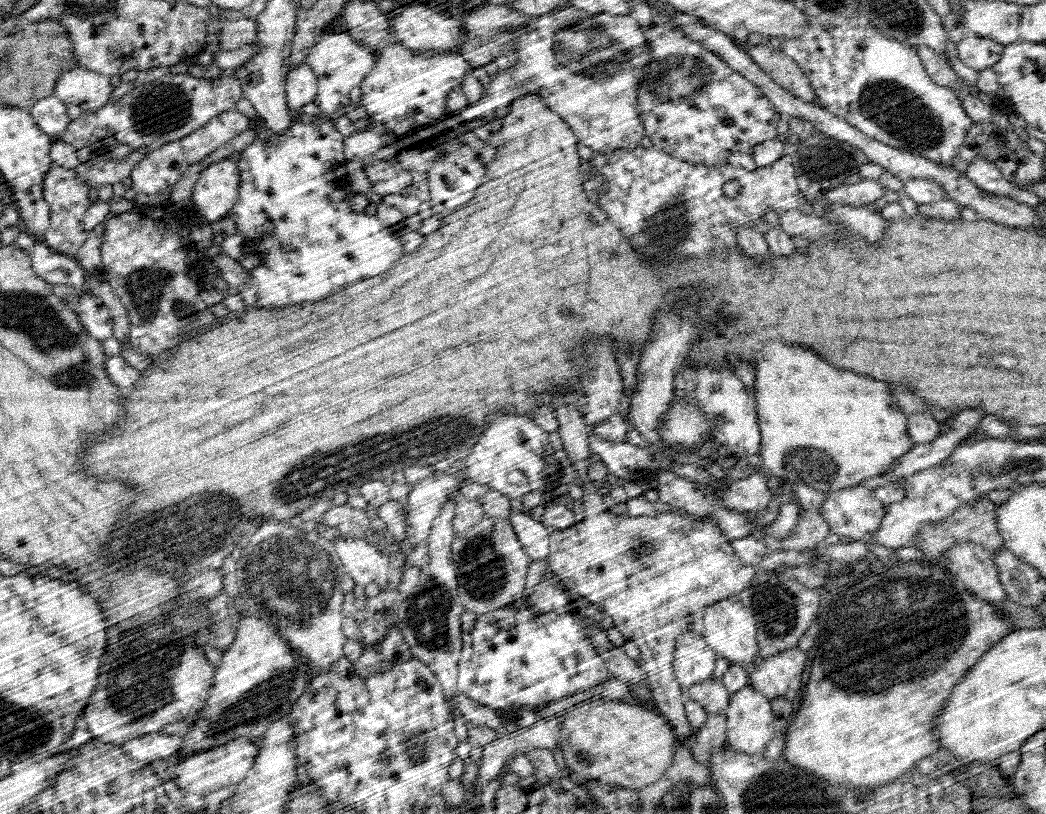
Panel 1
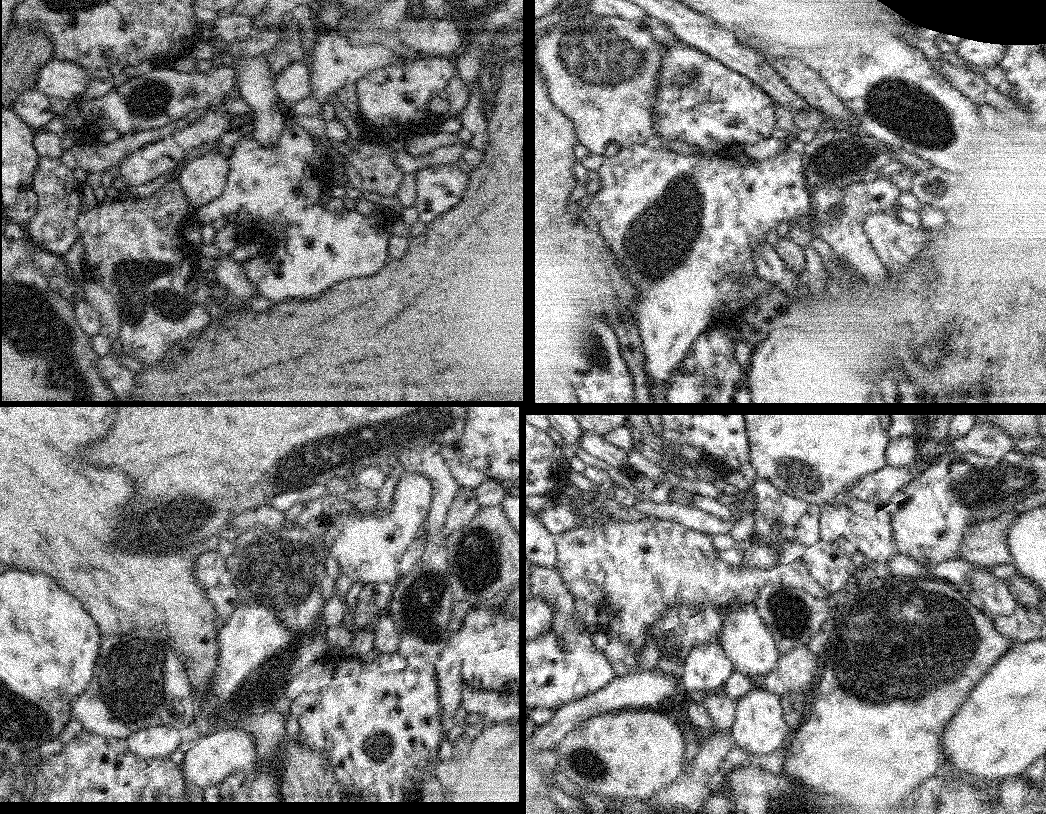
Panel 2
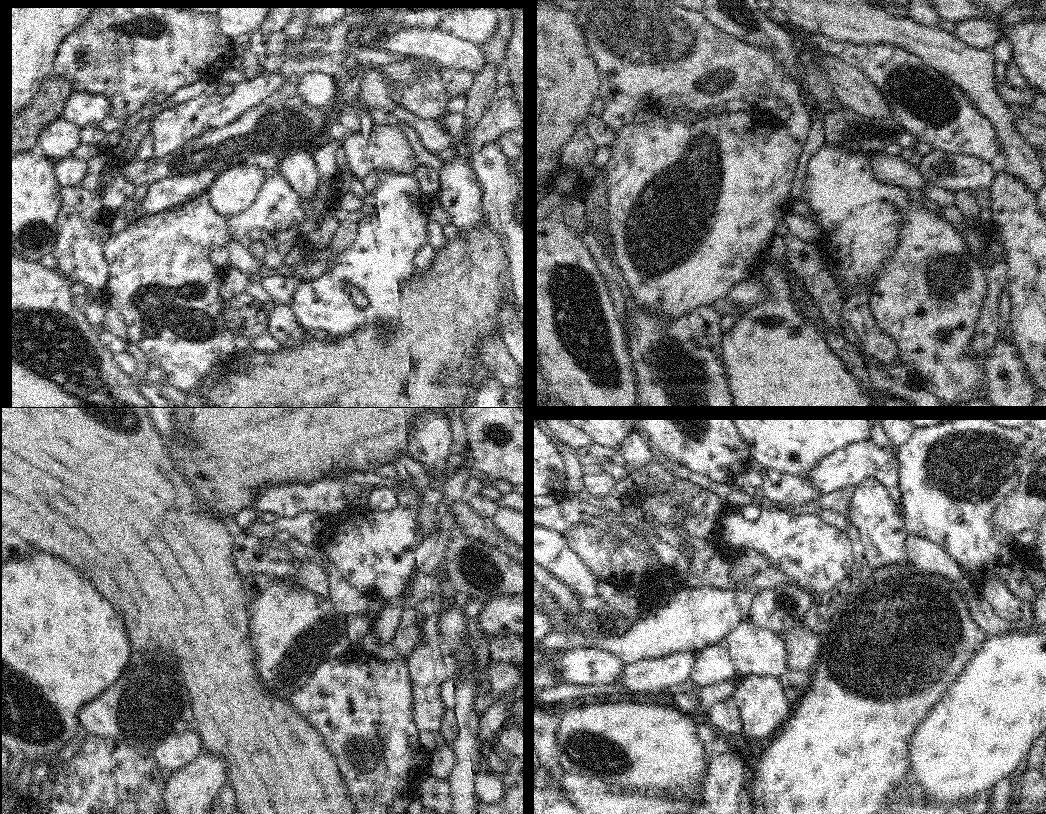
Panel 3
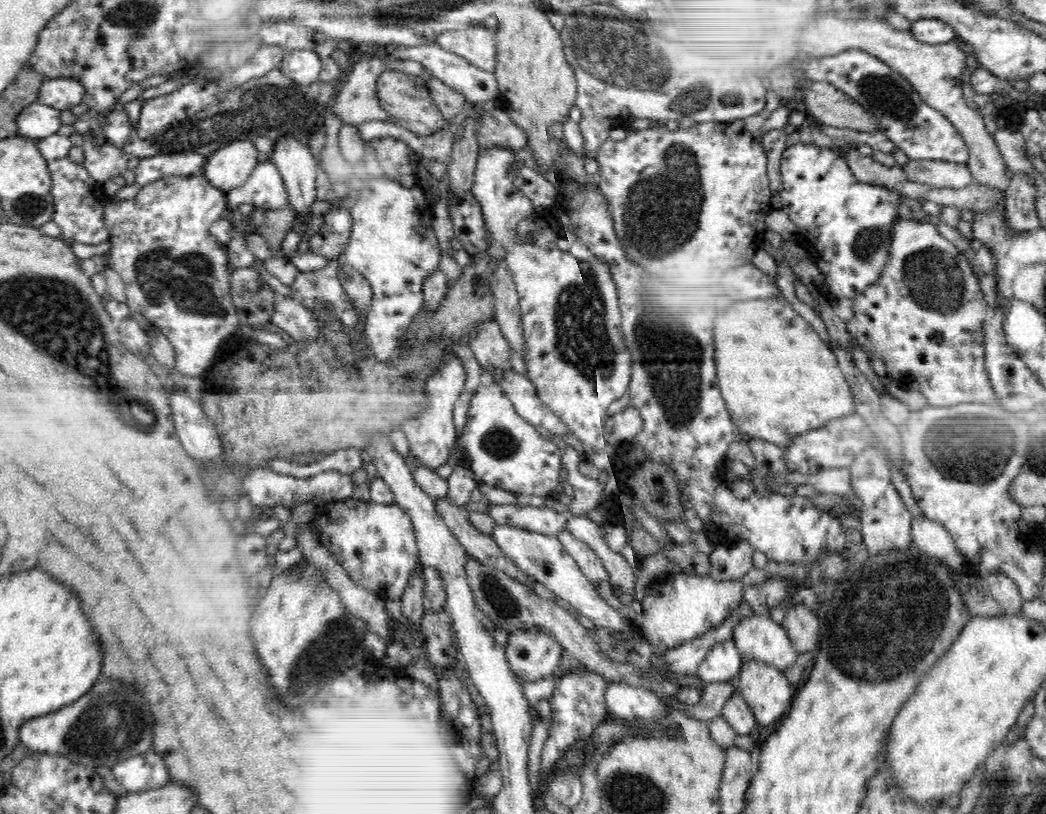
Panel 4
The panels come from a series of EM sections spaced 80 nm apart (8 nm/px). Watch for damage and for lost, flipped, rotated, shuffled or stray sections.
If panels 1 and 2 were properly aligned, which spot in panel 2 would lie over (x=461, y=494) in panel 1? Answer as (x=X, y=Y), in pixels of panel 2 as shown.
(x=459, y=480)

